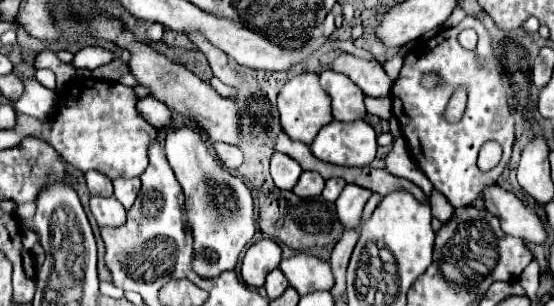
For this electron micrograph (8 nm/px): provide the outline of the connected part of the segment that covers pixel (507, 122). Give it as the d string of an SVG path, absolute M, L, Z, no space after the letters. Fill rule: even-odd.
M466 17L460 25L442 29L426 43L416 45L412 51L408 51L400 77L392 85L392 113L402 127L402 133L418 167L432 181L434 189L438 189L454 207L470 205L474 199L480 199L480 193L486 185L496 183L512 155L514 119L502 87L500 61L496 61L490 35L478 19ZM468 27L476 29L478 33L478 45L474 51L466 51L456 39L458 33ZM478 59L484 59L484 63L480 65ZM424 73L438 73L442 77L442 85L438 89L424 89L420 83ZM458 87L466 89L468 105L464 117L458 123L448 123L444 121L442 113L448 99ZM488 139L498 141L504 149L504 155L494 169L482 173L476 167L476 157L478 149Z

